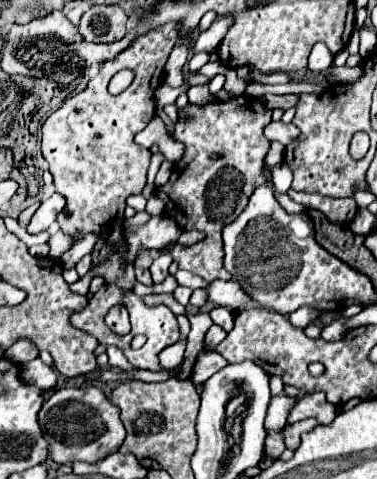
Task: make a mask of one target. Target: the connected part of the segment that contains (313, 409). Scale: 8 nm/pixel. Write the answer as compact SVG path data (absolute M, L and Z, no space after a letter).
M311 392L301 396L289 410L287 424L295 424L305 418L317 418L321 424L335 420L335 406L325 400L325 392Z

